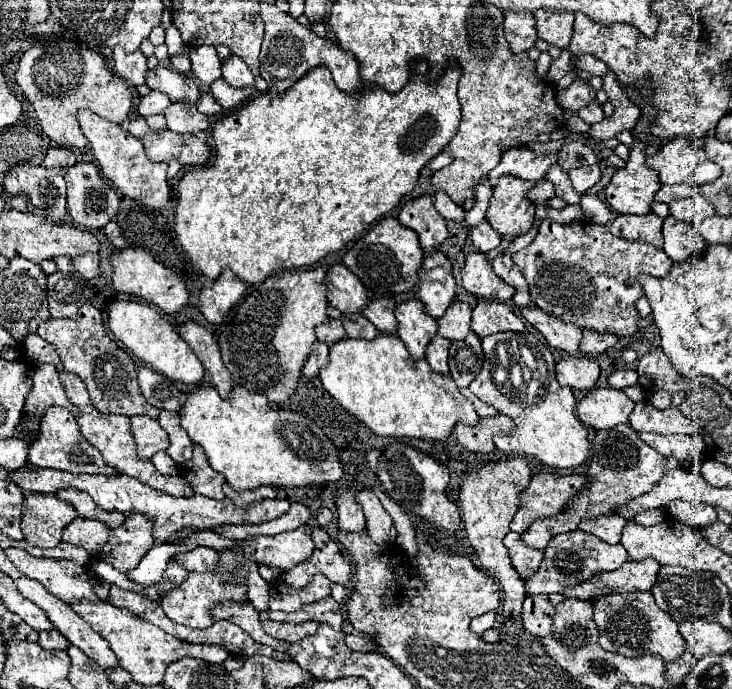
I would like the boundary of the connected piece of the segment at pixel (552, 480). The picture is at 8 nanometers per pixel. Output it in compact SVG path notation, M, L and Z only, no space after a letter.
M536 473L528 489L520 495L520 507L510 523L510 529L524 533L530 523L542 517L552 517L564 509L564 505L588 483L584 475L556 475L556 473Z

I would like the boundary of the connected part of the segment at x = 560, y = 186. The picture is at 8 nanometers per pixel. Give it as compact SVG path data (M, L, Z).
M552 165L552 169L548 169L548 175L544 175L546 181L552 181L554 189L556 189L556 197L564 199L566 203L580 203L580 193L576 193L572 189L570 177L564 169L560 169L560 165Z

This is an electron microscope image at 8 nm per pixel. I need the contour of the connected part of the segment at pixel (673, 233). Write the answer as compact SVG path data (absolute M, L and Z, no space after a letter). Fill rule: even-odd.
M672 215L664 219L662 233L664 233L664 253L676 263L684 261L692 253L706 249L704 237L700 237L698 227L688 225L684 221L676 221Z

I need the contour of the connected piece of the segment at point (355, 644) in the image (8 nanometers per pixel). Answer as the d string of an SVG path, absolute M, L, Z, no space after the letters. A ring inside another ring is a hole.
M346 635L346 645L352 651L376 651L376 643L370 637L360 637L360 635Z

